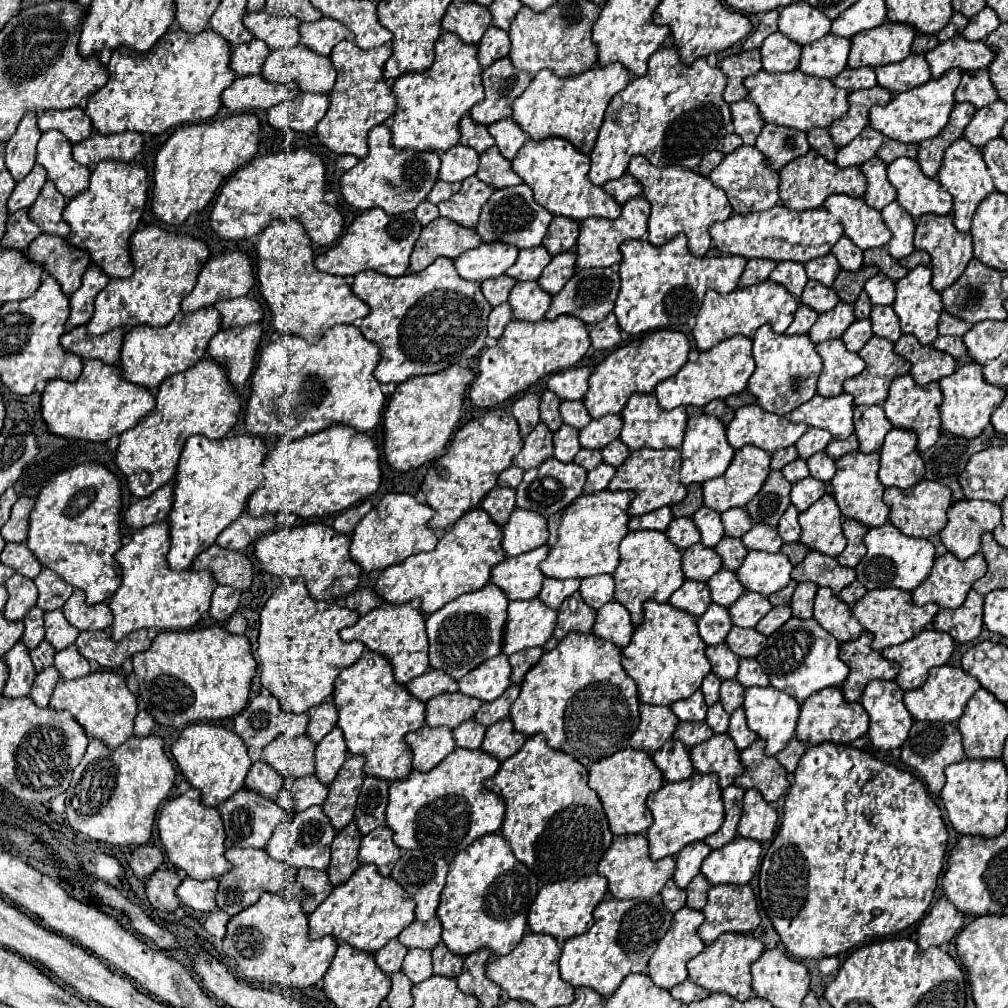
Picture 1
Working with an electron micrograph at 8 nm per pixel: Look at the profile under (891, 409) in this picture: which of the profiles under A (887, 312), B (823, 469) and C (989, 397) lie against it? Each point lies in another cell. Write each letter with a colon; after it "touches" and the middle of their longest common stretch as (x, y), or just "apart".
A: apart
B: apart
C: touches (940, 405)

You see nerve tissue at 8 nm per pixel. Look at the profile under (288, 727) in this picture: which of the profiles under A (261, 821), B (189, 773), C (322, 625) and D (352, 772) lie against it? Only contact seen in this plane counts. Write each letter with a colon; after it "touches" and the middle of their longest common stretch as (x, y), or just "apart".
A: apart
B: touches (240, 739)
C: touches (284, 710)
D: apart

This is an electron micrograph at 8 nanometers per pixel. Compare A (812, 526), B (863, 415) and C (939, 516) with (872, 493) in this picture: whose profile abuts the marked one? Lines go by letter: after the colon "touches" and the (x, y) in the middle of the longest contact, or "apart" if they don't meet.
A: touches (837, 506)
B: touches (867, 453)
C: touches (886, 504)

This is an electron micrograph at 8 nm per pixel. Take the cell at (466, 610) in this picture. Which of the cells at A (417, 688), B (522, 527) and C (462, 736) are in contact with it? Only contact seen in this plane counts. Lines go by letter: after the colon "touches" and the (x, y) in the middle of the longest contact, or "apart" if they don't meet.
A: touches (444, 673)
B: apart
C: apart

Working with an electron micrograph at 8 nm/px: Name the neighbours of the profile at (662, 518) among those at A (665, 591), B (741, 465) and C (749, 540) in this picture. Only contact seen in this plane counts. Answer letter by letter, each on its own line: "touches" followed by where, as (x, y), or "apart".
A: touches (647, 530)
B: apart
C: apart

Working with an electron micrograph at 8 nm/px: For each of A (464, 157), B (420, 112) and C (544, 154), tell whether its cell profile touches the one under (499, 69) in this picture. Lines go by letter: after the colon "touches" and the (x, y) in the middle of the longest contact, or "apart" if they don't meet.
A: apart
B: touches (483, 92)
C: apart

